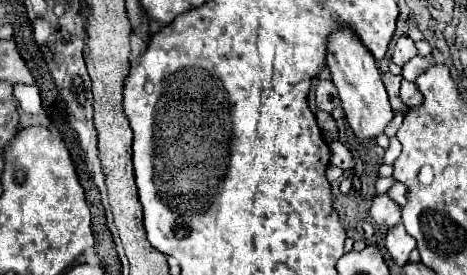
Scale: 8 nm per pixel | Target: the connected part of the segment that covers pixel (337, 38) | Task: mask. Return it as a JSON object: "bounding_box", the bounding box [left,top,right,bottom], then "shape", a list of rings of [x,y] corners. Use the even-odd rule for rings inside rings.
{"bounding_box":[327,26,393,142],"shape":[[[347,26],[327,36],[327,66],[331,70],[331,80],[335,88],[339,90],[345,118],[349,126],[353,128],[355,136],[361,142],[367,142],[367,140],[373,140],[377,134],[383,134],[385,126],[393,118],[393,110],[389,106],[389,98],[387,98],[383,80],[381,80],[381,72],[371,52],[361,44],[361,38]]]}

